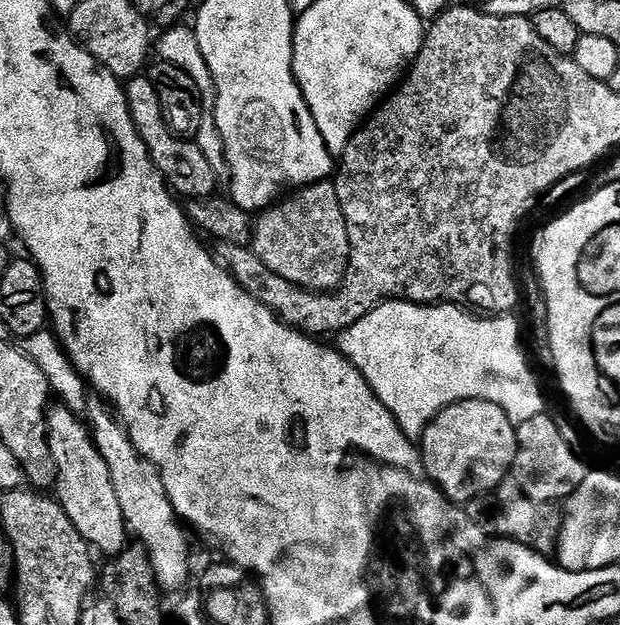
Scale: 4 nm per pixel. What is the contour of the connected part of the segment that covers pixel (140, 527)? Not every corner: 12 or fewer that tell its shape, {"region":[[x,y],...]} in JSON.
{"region":[[103,399],[86,420],[129,533],[168,594],[192,572],[160,472]]}

